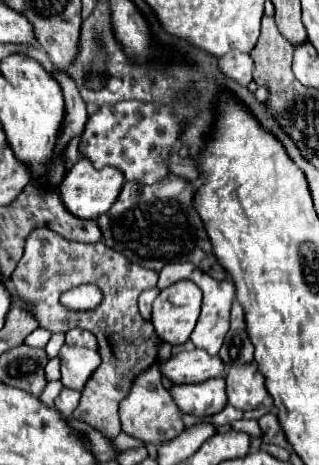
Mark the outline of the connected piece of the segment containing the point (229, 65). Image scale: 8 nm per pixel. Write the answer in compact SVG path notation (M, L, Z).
M230 51L230 53L226 53L226 55L222 55L222 57L218 59L218 67L220 67L220 71L222 71L226 77L238 81L238 83L244 85L244 87L252 81L254 63L252 63L252 59L250 59L248 53Z

